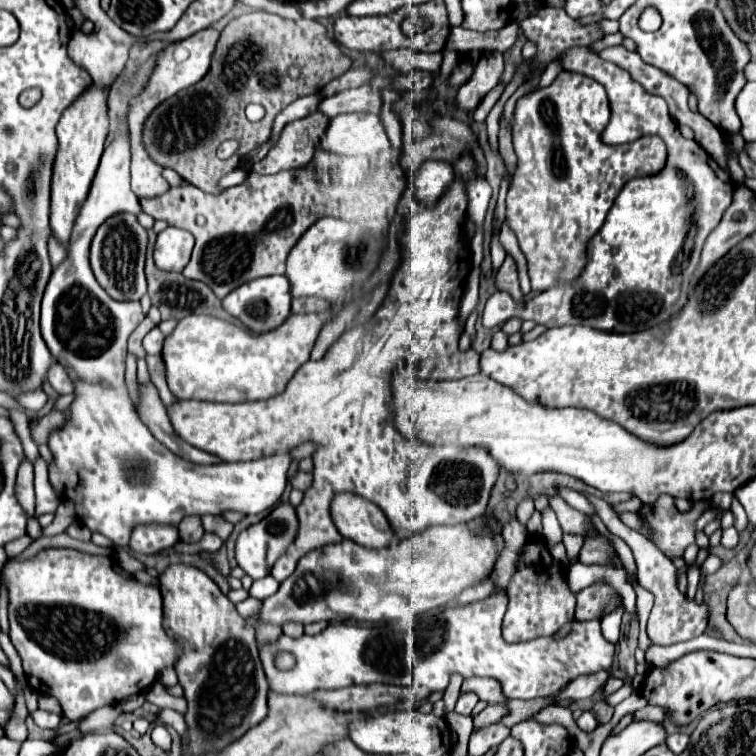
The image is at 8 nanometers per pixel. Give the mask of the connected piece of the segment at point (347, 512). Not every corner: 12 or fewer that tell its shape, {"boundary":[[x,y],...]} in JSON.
{"boundary":[[337,493],[337,531],[363,547],[395,541],[385,513],[365,497]]}

